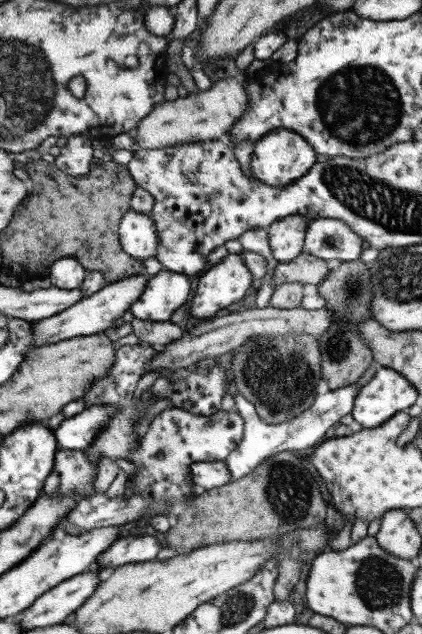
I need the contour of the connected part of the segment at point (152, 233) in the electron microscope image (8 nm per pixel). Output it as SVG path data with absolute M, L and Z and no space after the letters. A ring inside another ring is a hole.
M128 210L119 221L119 240L122 249L139 262L156 255L158 232L150 213Z

